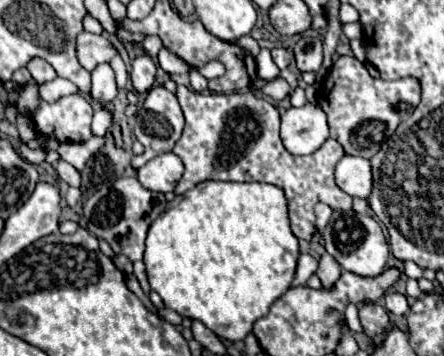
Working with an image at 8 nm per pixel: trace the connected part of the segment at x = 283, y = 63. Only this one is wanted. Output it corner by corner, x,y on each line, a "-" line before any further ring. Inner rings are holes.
273,48
271,54
273,54
275,64
277,64
281,70
289,67
290,63
294,60
293,54
289,53
285,48

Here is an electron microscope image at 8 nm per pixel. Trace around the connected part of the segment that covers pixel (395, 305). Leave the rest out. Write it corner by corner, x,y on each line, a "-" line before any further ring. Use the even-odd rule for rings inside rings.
391,290
391,292
387,292
387,294
383,296
383,306
385,306
385,310
389,310
389,312
393,312
393,314
399,314
399,316
403,316
403,314
409,312
407,296
405,296
405,294
399,294
399,292
395,292
395,290

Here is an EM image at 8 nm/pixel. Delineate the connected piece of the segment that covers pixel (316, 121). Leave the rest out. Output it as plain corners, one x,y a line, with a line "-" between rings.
317,104
289,108
281,116
283,146
297,156
313,154
329,138
327,116

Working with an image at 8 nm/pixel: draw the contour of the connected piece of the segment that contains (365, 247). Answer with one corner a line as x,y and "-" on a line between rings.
353,210
333,212
331,222
323,230
323,240
325,240
325,250
337,260
337,264
343,270
349,270
363,278
375,278
379,276
379,272
385,270
385,264
389,258
389,246
381,226
367,214
357,214

